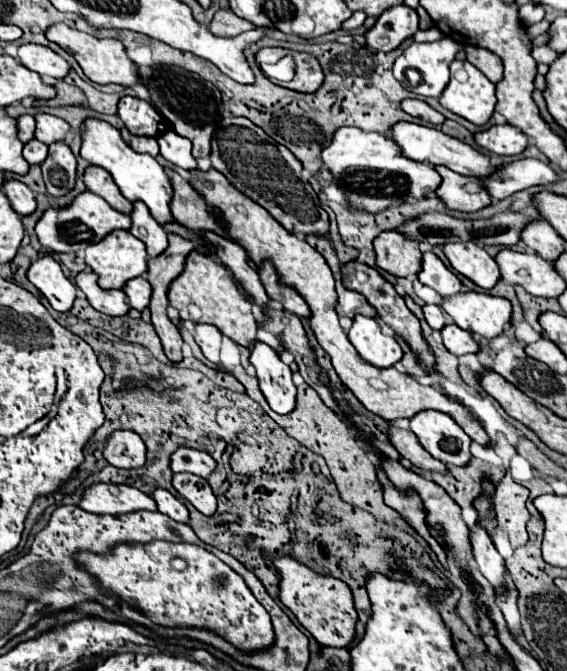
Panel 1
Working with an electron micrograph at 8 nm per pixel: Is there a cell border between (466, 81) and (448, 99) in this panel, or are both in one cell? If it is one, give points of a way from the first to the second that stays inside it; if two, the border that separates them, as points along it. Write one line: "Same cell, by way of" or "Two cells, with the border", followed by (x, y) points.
Same cell, by way of (457, 92)

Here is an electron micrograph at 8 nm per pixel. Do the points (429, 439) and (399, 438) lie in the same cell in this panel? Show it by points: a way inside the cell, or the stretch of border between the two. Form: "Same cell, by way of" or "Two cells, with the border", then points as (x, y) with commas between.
Two cells, with the border (410, 429), (418, 438), (419, 444), (435, 460), (442, 461), (448, 467)

